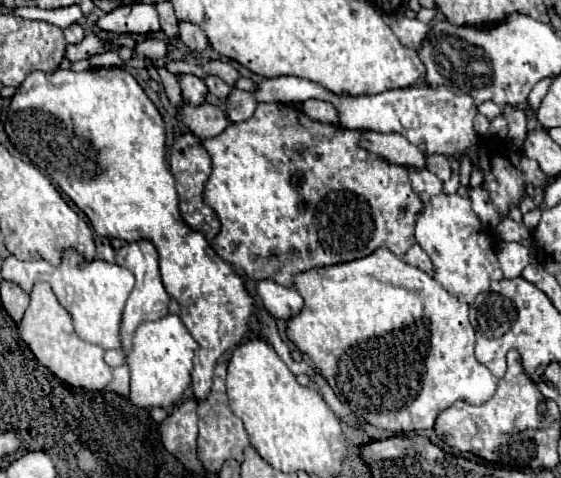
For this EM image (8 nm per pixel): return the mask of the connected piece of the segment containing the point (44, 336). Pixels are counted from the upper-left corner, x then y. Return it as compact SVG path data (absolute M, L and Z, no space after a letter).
M38 283L30 293L30 305L18 325L22 341L58 379L88 391L102 391L112 381L112 369L104 361L104 349L82 341L72 325L70 313L58 303L50 285Z

